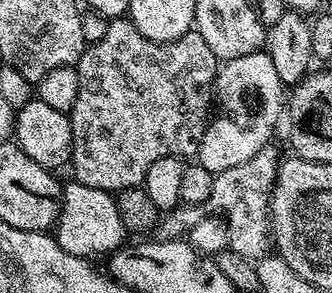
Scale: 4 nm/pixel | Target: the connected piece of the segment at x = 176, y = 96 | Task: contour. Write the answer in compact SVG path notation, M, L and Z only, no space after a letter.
M127 17L114 19L109 22L106 33L102 36L102 41L87 44L84 52L80 54L80 60L74 66L78 73L78 97L74 101L70 112L72 120L72 158L70 168L72 167L73 173L76 174L73 175L75 182L90 185L90 189L102 189L113 193L125 191L143 184L146 169L150 169L150 165L154 165L154 161L162 161L162 157L170 157L171 155L181 157L189 157L188 155L190 155L192 157L197 154L204 131L209 124L210 112L214 107L213 87L216 81L218 60L214 53L210 53L210 45L206 45L206 41L202 41L202 37L195 29L169 43L155 43L146 37L142 37L142 33L138 33L138 29L131 19Z

